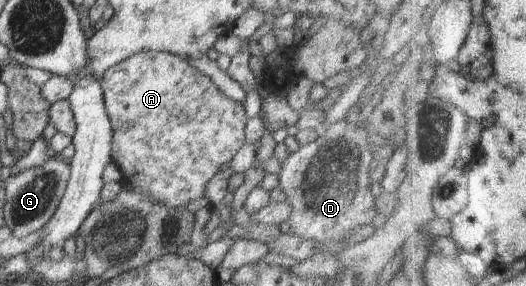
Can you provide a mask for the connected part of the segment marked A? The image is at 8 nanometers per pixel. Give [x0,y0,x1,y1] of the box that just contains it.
[100,51,249,209]

